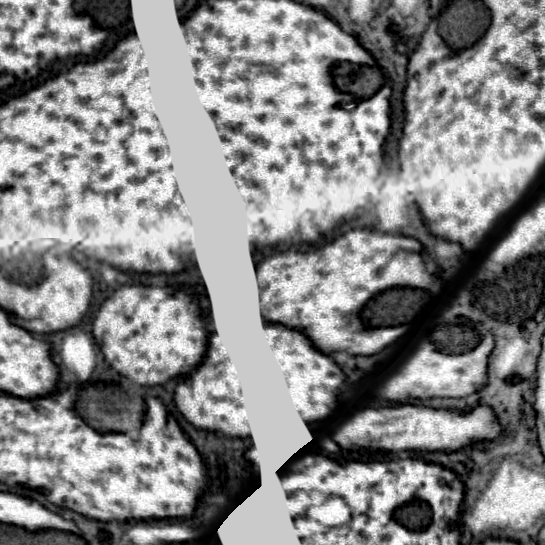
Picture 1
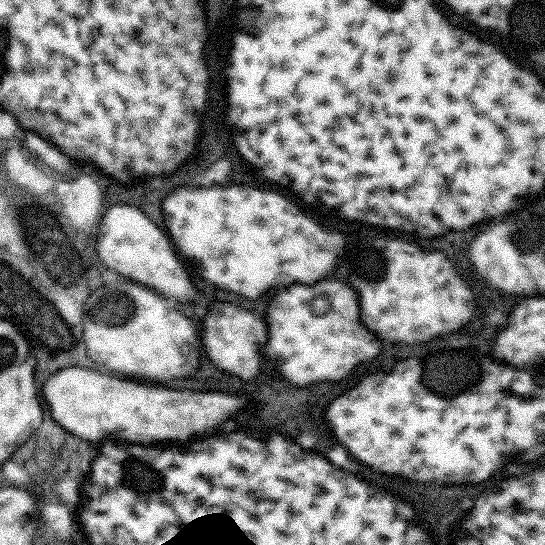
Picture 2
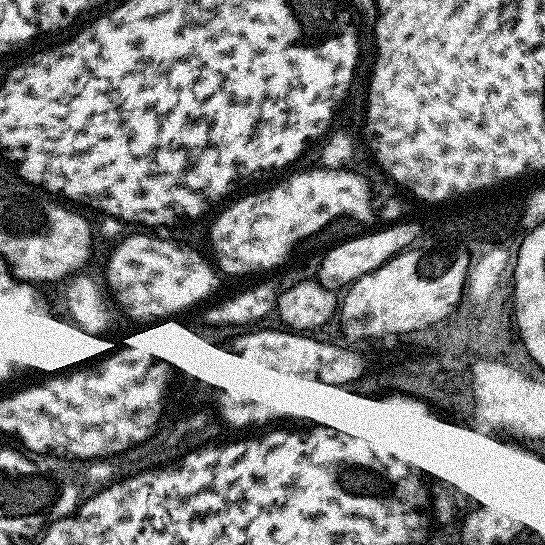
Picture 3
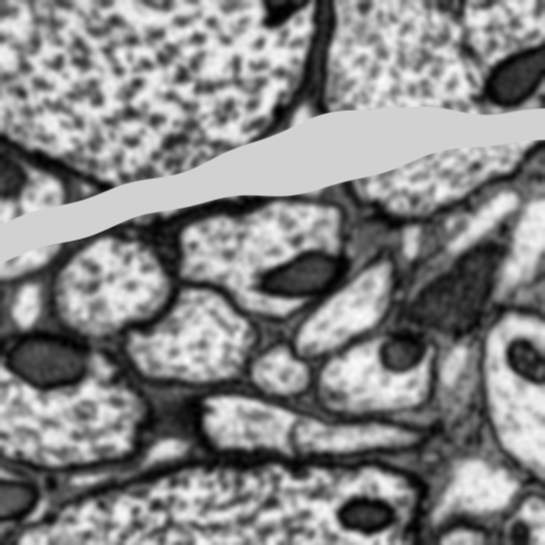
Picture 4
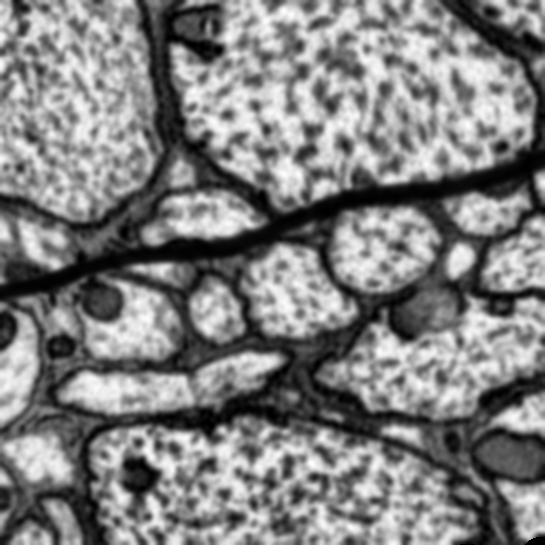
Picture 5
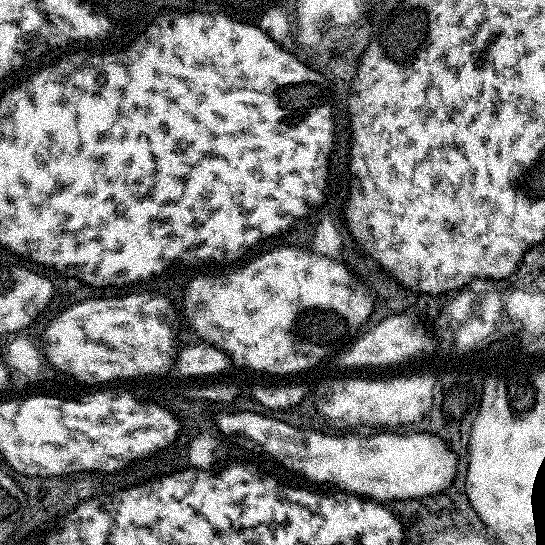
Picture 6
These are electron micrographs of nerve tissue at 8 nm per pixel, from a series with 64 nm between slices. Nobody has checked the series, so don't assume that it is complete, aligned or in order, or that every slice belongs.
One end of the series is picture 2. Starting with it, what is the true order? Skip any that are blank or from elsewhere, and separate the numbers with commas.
2, 6, 5, 1, 4, 3

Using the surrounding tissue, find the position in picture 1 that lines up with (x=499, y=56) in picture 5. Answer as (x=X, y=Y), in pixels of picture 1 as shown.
(x=12, y=113)

